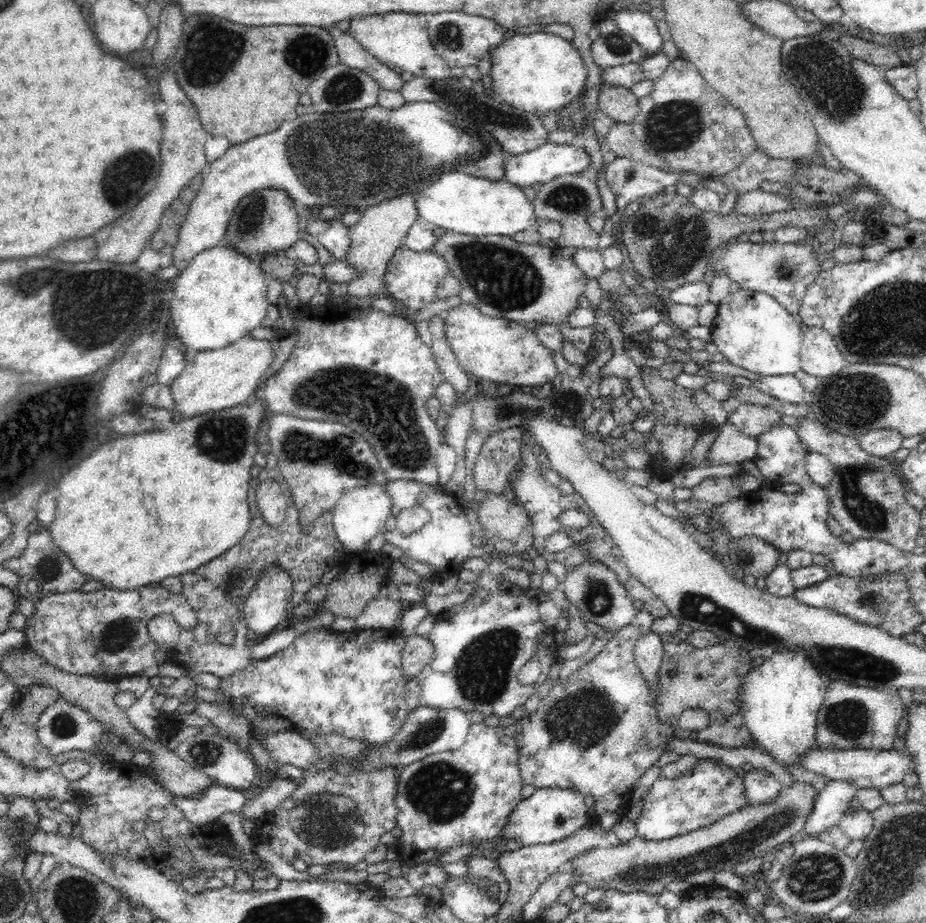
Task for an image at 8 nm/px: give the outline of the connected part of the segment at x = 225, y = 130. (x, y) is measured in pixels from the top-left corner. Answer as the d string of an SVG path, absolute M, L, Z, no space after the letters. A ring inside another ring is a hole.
M194 15L184 22L174 68L178 86L194 103L204 131L224 136L231 145L274 132L284 121L296 118L300 95L320 78L324 68L340 63L334 37L323 27L309 25L243 26L220 16Z

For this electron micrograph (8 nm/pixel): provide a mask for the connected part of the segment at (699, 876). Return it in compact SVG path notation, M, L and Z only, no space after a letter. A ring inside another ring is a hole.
M796 780L792 786L782 788L778 796L766 804L747 804L739 811L724 816L710 826L688 834L652 842L636 835L618 846L604 844L590 848L576 856L564 867L574 871L572 885L584 882L589 888L610 888L618 892L647 892L662 894L673 880L687 880L691 886L713 882L714 872L731 870L733 866L761 855L767 850L776 850L784 842L792 842L803 834L803 826L810 816L818 788Z

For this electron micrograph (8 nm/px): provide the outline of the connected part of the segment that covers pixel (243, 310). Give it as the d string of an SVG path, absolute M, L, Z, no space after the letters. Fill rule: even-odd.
M218 244L194 256L188 268L182 270L172 282L172 299L170 304L171 328L185 348L196 352L226 348L228 344L236 342L252 332L254 328L262 326L260 322L266 314L269 300L266 296L267 284L259 262L250 256L244 256L239 250L225 244Z

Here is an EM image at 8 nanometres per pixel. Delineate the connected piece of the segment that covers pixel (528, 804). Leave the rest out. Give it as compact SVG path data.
M539 788L530 797L522 799L510 813L506 824L496 838L516 838L523 846L550 844L569 837L591 821L585 794L574 789Z

